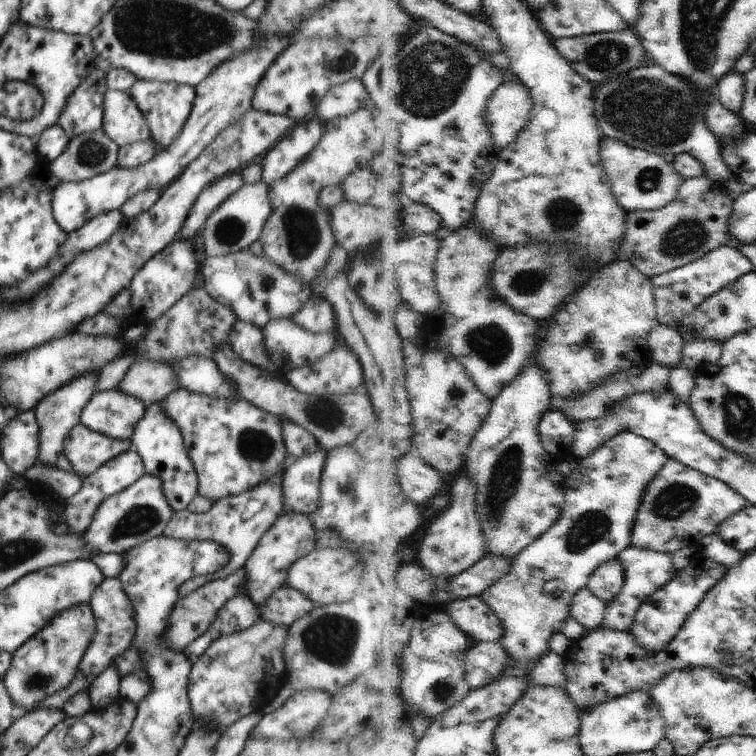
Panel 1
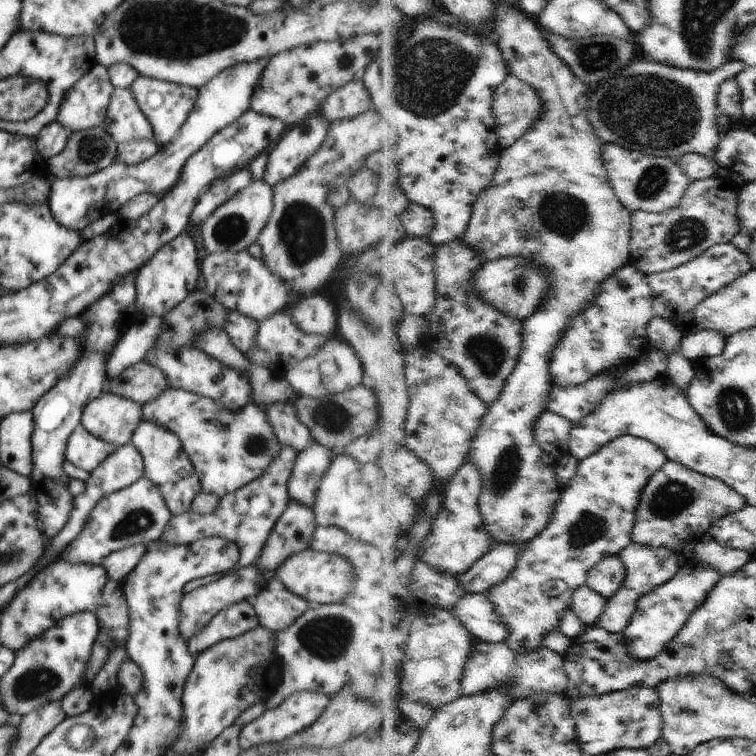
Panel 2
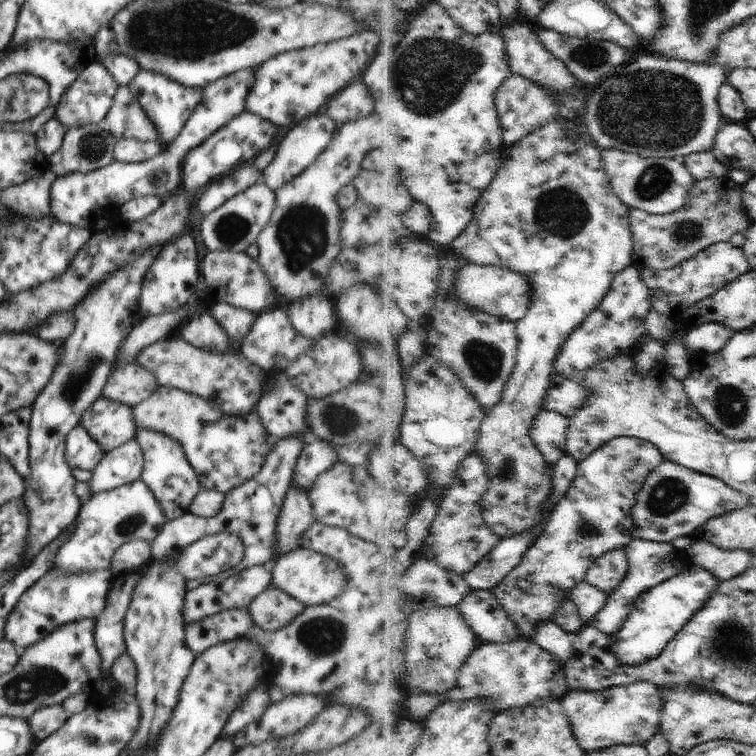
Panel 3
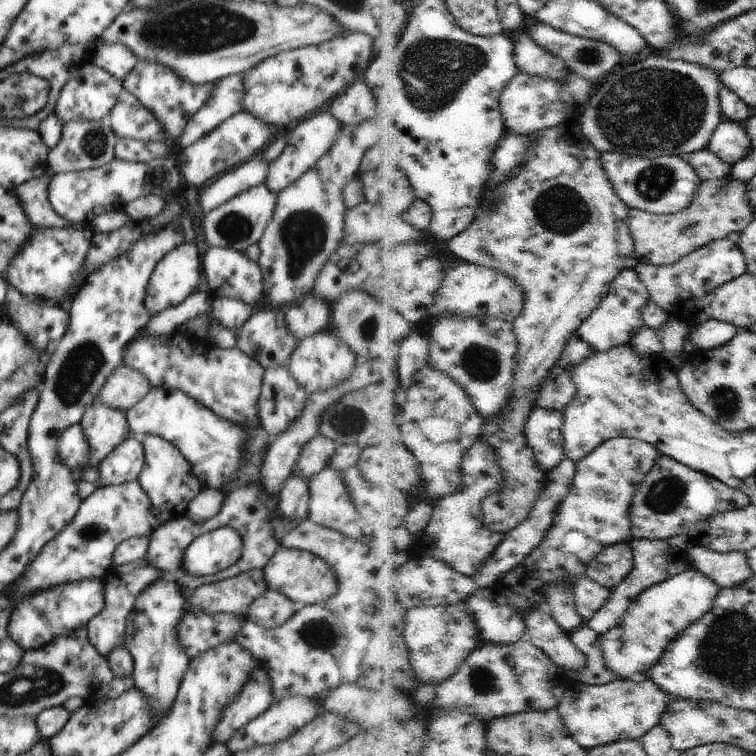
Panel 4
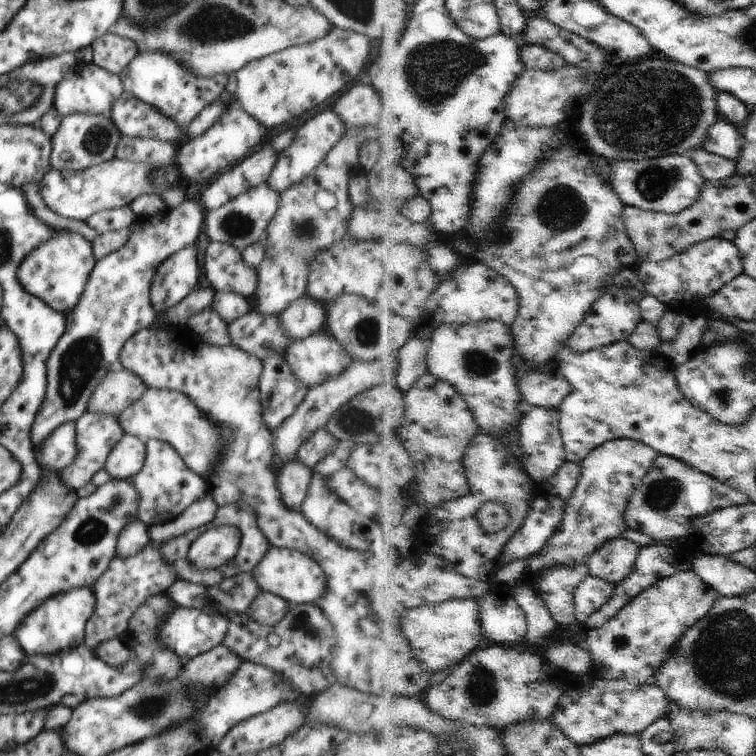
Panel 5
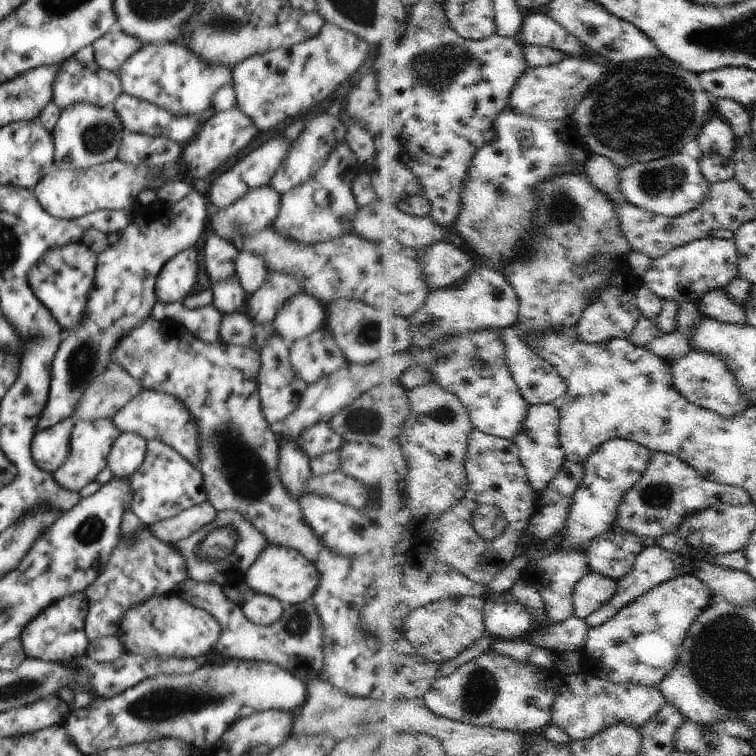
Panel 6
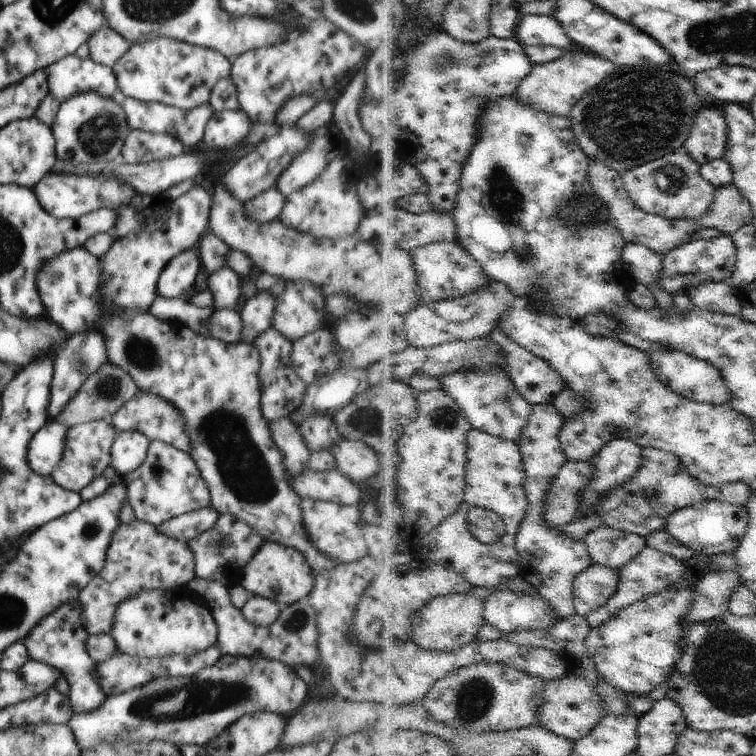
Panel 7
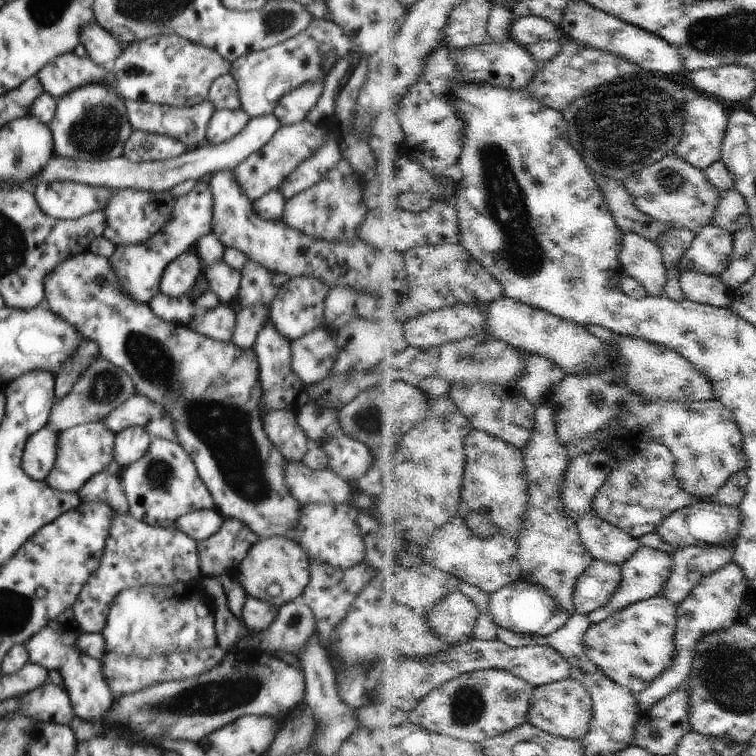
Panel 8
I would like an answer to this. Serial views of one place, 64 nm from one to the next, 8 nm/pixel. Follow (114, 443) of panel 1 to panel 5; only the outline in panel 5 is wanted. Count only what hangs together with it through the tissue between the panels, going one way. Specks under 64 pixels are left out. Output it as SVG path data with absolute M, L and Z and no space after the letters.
M66 422L58 426L46 442L40 446L36 455L37 463L44 470L62 470L68 468L74 458L78 456L78 436L76 436L75 422Z

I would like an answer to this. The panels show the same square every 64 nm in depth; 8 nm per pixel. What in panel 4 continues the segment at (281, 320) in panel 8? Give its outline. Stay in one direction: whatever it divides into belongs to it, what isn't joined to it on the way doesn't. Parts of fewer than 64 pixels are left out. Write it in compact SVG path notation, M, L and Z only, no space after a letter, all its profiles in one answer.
M310 293L300 300L290 303L285 309L286 326L300 341L303 338L314 336L320 331L331 329L328 324L331 304L323 298Z

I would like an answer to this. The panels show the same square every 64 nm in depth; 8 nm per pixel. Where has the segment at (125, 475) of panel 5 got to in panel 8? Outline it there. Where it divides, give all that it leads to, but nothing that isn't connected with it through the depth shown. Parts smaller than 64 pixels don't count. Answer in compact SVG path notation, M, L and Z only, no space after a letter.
M130 426L114 434L113 461L118 462L121 469L138 462L148 450L151 438L140 426Z

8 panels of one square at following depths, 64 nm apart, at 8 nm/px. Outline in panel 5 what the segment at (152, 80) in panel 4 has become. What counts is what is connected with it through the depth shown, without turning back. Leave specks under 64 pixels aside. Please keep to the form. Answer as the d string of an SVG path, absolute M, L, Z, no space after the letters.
M140 52L136 58L124 68L124 72L119 74L122 80L123 90L134 94L136 98L142 100L148 106L154 106L160 114L166 118L172 118L178 126L186 129L187 126L200 114L200 111L214 102L224 91L224 86L228 84L227 74L217 74L210 78L196 76L190 68L180 64L172 53L168 52Z

